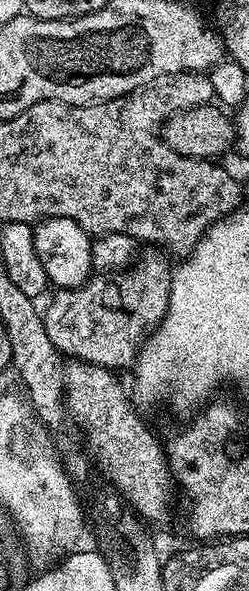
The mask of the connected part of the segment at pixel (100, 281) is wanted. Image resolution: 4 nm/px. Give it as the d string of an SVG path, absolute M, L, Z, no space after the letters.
M147 248L138 255L122 272L114 276L92 276L87 283L72 290L56 289L50 295L51 303L42 311L43 327L49 332L49 340L58 348L59 353L80 362L92 362L95 366L116 368L130 367L139 356L139 348L145 335L158 326L169 308L169 292L173 262L162 249Z

